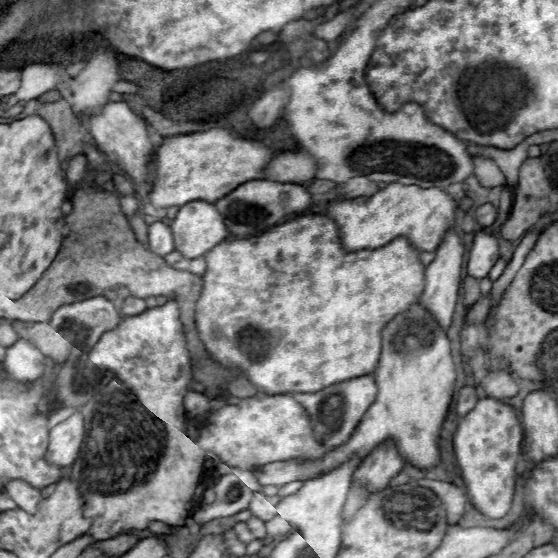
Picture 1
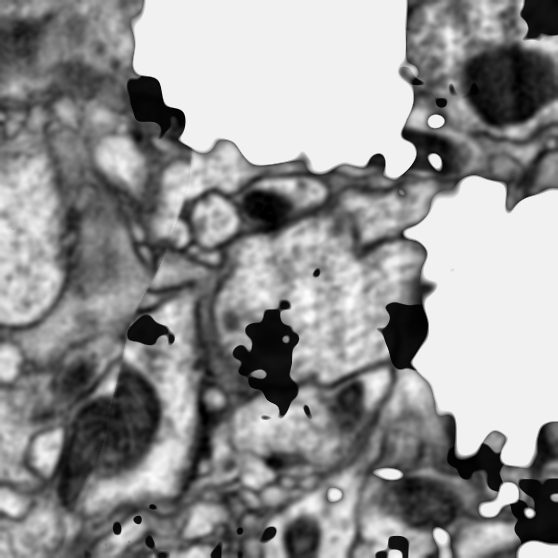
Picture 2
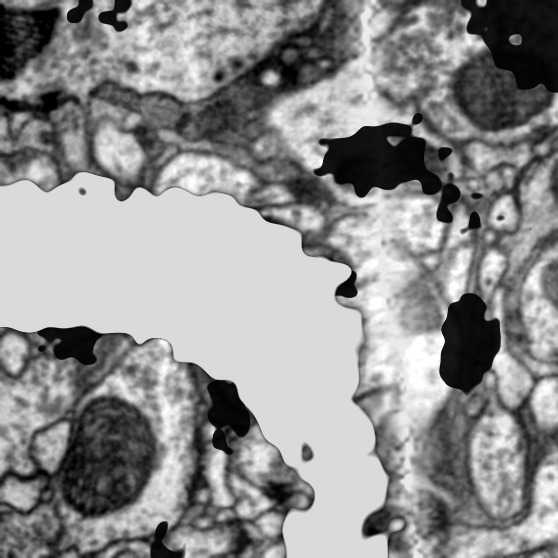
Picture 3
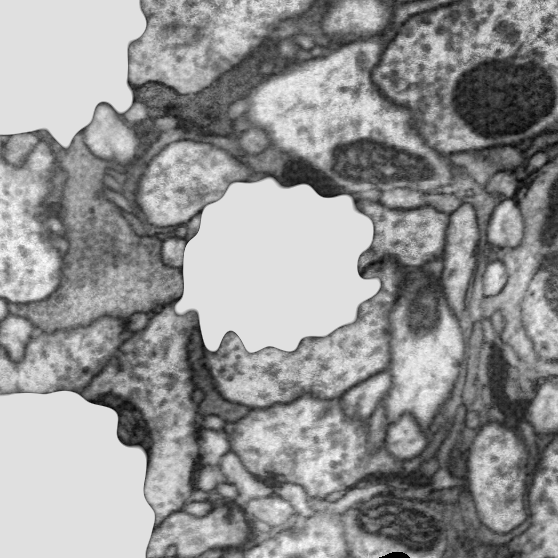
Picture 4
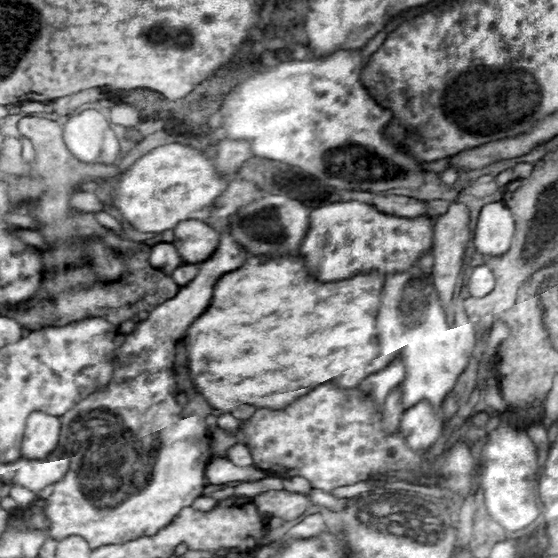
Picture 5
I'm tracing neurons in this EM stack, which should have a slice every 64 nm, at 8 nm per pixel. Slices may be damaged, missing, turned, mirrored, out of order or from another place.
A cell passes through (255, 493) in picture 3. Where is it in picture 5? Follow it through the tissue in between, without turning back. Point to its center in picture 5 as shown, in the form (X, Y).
(241, 457)

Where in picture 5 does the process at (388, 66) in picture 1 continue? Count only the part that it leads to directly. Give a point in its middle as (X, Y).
(482, 69)

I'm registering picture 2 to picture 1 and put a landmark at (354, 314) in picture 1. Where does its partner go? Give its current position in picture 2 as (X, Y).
(371, 307)

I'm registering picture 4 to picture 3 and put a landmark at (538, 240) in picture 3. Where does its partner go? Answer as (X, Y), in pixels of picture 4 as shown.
(539, 251)

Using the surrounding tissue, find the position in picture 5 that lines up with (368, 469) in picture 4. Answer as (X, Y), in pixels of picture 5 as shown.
(380, 465)

